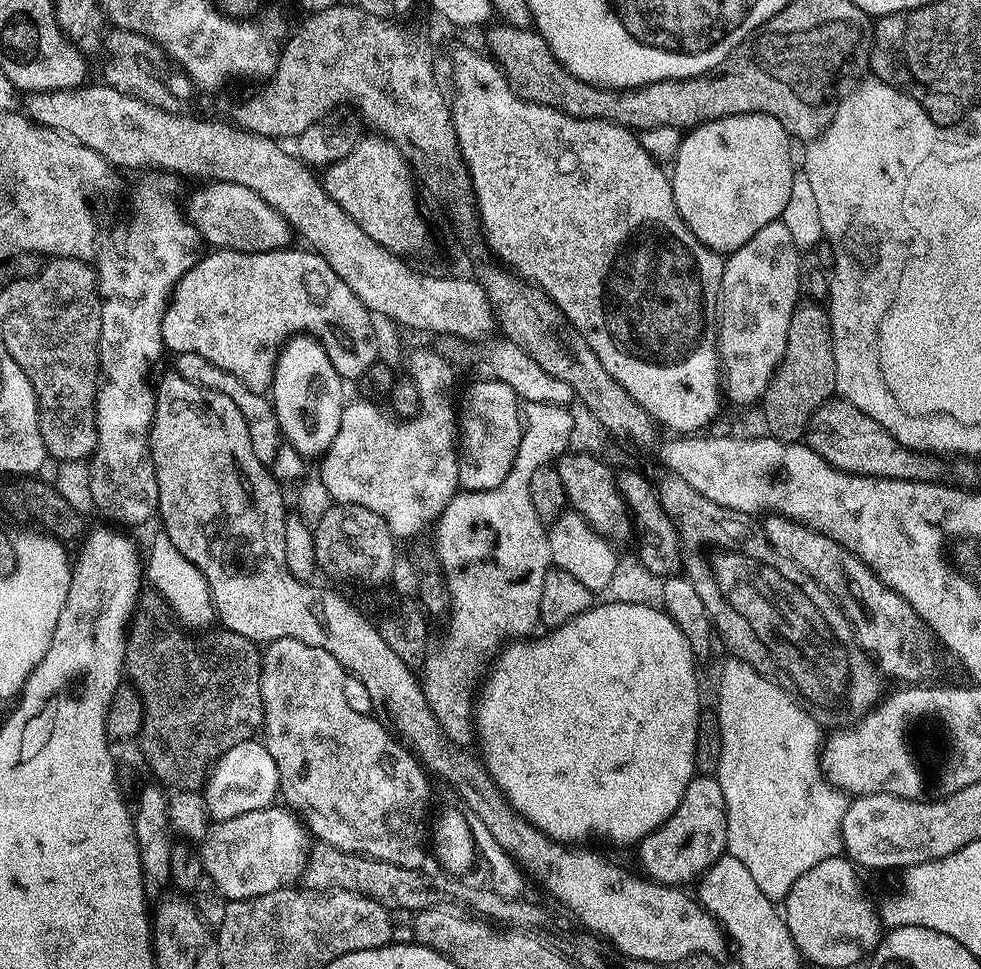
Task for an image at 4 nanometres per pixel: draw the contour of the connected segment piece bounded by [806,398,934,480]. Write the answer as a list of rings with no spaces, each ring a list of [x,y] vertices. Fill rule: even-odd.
[[[834,398],[819,409],[813,417],[822,428],[809,425],[806,434],[808,447],[814,449],[818,455],[826,454],[826,461],[835,468],[841,468],[844,472],[856,472],[859,476],[879,476],[887,480],[932,480],[932,464],[927,455],[907,448],[900,452],[890,438],[886,438],[888,431],[874,422],[858,406],[848,403],[843,398]],[[826,432],[834,432],[826,438]]]

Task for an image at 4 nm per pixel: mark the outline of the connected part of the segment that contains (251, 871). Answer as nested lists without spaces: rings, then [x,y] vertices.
[[[284,806],[254,810],[229,820],[213,823],[211,826],[212,832],[209,831],[204,836],[207,841],[207,847],[202,852],[204,868],[208,871],[209,878],[216,882],[215,889],[229,902],[258,898],[262,894],[270,894],[279,888],[295,885],[299,881],[296,879],[299,876],[301,879],[305,875],[310,857],[314,852],[312,849],[314,840],[305,821],[295,811]]]

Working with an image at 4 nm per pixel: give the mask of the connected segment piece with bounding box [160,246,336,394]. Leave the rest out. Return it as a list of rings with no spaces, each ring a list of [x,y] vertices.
[[[289,246],[279,248],[278,250],[270,250],[269,252],[236,252],[232,248],[222,248],[209,251],[209,256],[201,255],[197,259],[196,265],[190,270],[186,270],[184,277],[172,289],[172,299],[168,302],[168,308],[164,312],[162,326],[160,327],[165,349],[169,353],[172,351],[172,354],[179,354],[181,352],[202,354],[207,360],[214,362],[216,366],[222,366],[224,370],[237,376],[250,390],[261,394],[267,393],[272,387],[272,379],[276,373],[276,363],[280,357],[280,351],[292,339],[292,335],[288,332],[288,305],[285,303],[288,296],[288,280],[324,280],[324,276],[328,276],[328,280],[332,280],[333,274],[336,273],[319,252],[305,250],[303,247],[300,248]]]

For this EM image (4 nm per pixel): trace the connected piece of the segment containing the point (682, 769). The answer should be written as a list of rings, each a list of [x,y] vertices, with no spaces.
[[[600,602],[560,628],[551,629],[546,635],[549,636],[544,636],[541,640],[532,638],[527,642],[516,642],[505,647],[495,661],[494,668],[497,668],[497,672],[493,671],[487,677],[489,680],[484,688],[484,701],[481,704],[479,701],[478,704],[480,740],[484,743],[482,759],[488,766],[488,773],[496,780],[496,785],[504,791],[504,798],[512,803],[515,812],[520,813],[528,823],[553,840],[584,842],[587,836],[597,836],[600,840],[613,840],[616,844],[635,845],[658,826],[665,824],[674,814],[674,810],[678,810],[686,794],[686,786],[690,786],[692,777],[697,775],[696,747],[700,738],[702,719],[700,680],[696,677],[697,657],[687,637],[672,617],[663,607],[650,604]]]

